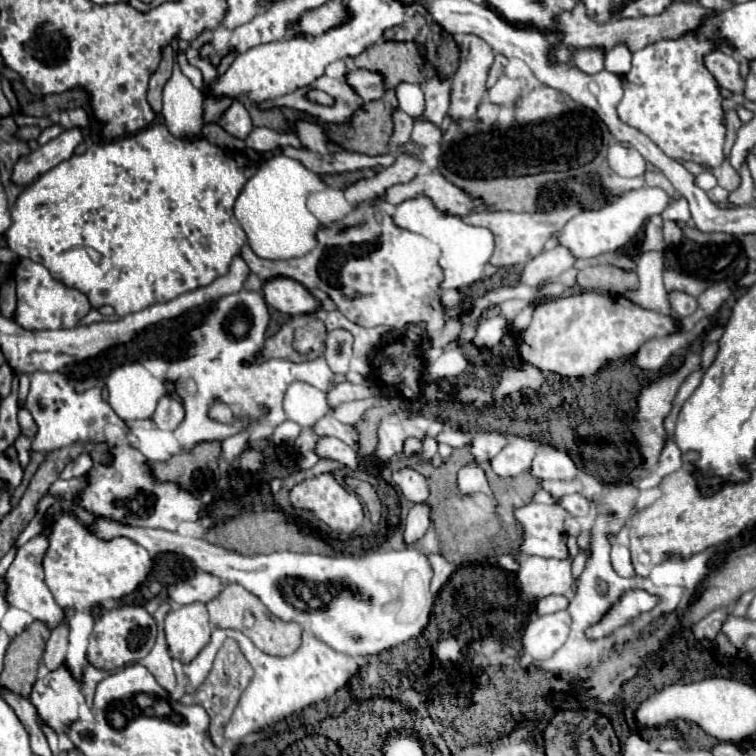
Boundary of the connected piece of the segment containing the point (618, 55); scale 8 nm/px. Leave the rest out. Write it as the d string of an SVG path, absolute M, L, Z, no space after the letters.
M618 43L612 49L606 51L606 69L610 73L616 75L626 75L630 71L630 61L632 61L632 53L626 47L626 43Z

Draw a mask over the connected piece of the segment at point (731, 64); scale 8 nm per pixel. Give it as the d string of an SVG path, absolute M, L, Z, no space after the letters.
M710 51L708 55L704 55L704 65L714 75L718 85L726 87L732 93L744 91L744 81L738 73L738 61L732 59L730 55L722 51Z

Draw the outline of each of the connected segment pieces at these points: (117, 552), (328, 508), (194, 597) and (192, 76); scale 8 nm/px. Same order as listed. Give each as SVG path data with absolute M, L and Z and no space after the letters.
M60 513L54 517L50 527L50 547L44 557L44 573L46 585L62 609L74 607L76 611L86 611L106 599L122 599L146 581L150 569L152 557L134 541L126 537L102 541L86 531L72 515Z
M324 473L324 475L318 475L314 479L306 479L302 481L300 485L296 485L292 491L290 491L290 501L296 509L306 509L306 511L312 511L318 519L322 519L328 527L332 527L332 531L338 531L338 533L354 533L362 519L364 519L364 511L362 511L362 503L360 499L356 497L356 493L348 491L342 483L338 483L334 479L332 473Z
M196 571L192 577L188 577L186 581L178 583L170 593L170 601L176 605L186 605L186 603L208 603L214 597L218 597L218 593L226 587L226 583L222 579L218 579L216 575L210 575L206 571Z
M178 53L178 63L180 63L182 73L192 81L192 85L198 87L198 89L202 89L202 73L200 73L200 69L194 67L194 65L190 65L184 53Z

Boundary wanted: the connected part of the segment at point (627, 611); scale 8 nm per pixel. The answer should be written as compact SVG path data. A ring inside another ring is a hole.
M628 591L626 595L622 595L622 599L602 617L602 621L598 621L596 625L592 625L586 635L590 639L598 639L604 637L608 633L612 633L614 629L618 629L620 625L636 619L640 613L650 611L654 605L658 603L658 597L646 593L646 591Z

